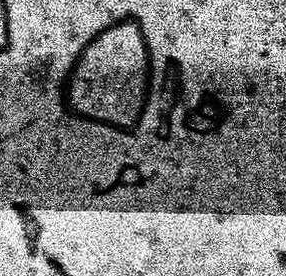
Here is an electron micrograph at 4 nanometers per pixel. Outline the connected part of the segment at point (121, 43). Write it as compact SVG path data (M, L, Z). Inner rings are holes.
M117 21L90 42L71 70L66 101L77 115L113 127L132 127L148 91L149 51L136 21Z

